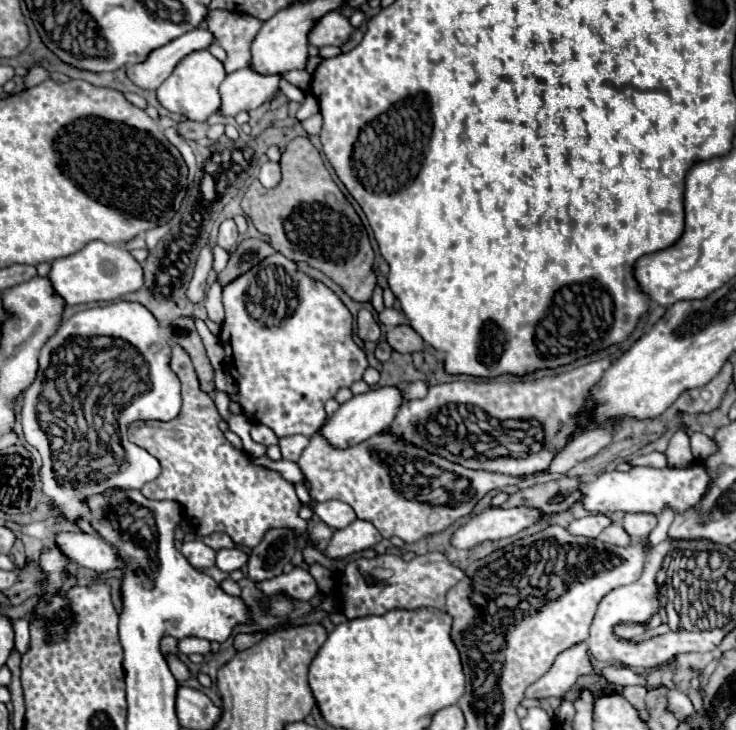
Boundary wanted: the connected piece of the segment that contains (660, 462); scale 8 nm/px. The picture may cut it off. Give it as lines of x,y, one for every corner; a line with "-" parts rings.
654,451
654,453
648,453
644,457
634,457
630,463
632,465
648,465
648,467
666,467
668,459
666,459
666,453

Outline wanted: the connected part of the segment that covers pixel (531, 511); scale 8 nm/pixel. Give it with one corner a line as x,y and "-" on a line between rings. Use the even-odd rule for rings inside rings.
512,507
512,509
486,509
484,513
472,517
464,527
460,527
454,537
452,545
458,549
474,547
482,541
496,541
504,537
512,537
524,531
530,525
550,521
558,513
544,513
536,507

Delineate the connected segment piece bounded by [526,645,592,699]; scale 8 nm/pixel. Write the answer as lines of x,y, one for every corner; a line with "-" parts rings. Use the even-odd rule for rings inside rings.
576,645
576,649
568,649
568,651
560,653
560,657
556,657
554,665
550,667
550,671
544,673
536,683
532,683
526,689
526,699
544,699
544,697
552,697
552,695
564,697
566,691
570,691
570,687
576,683
576,679
582,675
588,675
588,673
592,673
592,665
588,659
586,645

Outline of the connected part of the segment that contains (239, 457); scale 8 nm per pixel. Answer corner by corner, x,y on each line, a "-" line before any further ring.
176,345
172,347
172,369
178,375
180,383
182,383
182,411
180,417
176,417
176,421
146,421
144,425
134,425
130,429
130,441
136,441
136,445
148,449
154,457
158,457
160,465
162,465
162,473
160,477
156,477
156,481
150,481
148,485
144,485
142,495
154,501
178,501
184,507
186,517
190,519
190,523
196,529
198,537
206,537
212,533
226,533
232,537
232,541
236,545
246,545
250,549
254,549
264,535
270,529
290,529
296,537
308,537
308,523
304,519
298,517
298,509
302,507
302,503
298,501
296,493
294,493
294,485
288,485
288,481
284,481
278,473
272,473
268,469
252,469
252,465
248,465
248,457
244,451
236,451
224,437
224,433
218,429
220,423
220,415
216,411
214,401
200,391
194,367
190,357

